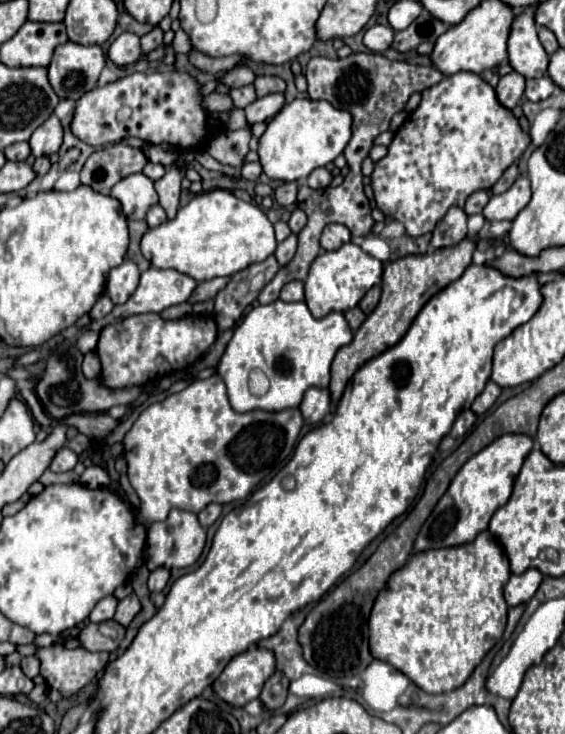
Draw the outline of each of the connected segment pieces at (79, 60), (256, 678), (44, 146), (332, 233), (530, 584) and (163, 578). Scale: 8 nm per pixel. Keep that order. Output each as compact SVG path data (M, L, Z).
M67 41L53 53L49 65L49 83L61 99L81 99L89 93L107 63L99 45L79 45Z
M255 647L241 655L235 655L231 663L213 683L213 693L233 707L243 707L245 703L259 697L263 683L275 671L275 657L271 651Z
M51 115L43 125L39 125L31 139L29 139L29 145L31 145L31 155L35 157L47 157L47 155L53 155L59 151L61 147L61 141L63 141L63 129L61 129L61 123L55 115Z
M331 223L323 229L323 235L321 235L321 247L325 251L335 251L339 249L343 243L347 243L351 239L351 233L345 225L337 225L337 223Z
M535 569L525 571L523 575L511 575L509 583L505 585L507 605L515 607L515 605L521 605L521 603L527 603L535 595L541 581L543 581L543 575Z
M161 567L161 569L151 571L151 575L149 575L149 591L151 591L151 593L163 591L165 585L167 585L167 581L169 581L169 571L167 571L167 569Z

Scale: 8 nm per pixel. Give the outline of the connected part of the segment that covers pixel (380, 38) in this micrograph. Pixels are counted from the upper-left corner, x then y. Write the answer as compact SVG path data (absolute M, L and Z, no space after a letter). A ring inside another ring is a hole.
M373 25L365 31L365 37L363 37L363 43L369 51L375 51L375 53L383 53L385 49L391 47L393 43L393 29L391 27L385 27L385 25Z

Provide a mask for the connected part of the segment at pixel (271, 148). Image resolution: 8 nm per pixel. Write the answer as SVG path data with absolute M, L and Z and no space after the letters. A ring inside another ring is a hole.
M295 99L287 103L269 123L259 139L259 161L271 179L299 181L317 169L329 165L343 153L351 139L351 113L333 107L325 99Z

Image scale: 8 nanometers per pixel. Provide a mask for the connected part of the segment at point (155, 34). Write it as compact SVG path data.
M153 27L153 31L149 31L147 35L141 37L141 49L143 49L143 53L149 53L149 51L157 49L161 43L163 43L163 31L161 31L161 27Z

